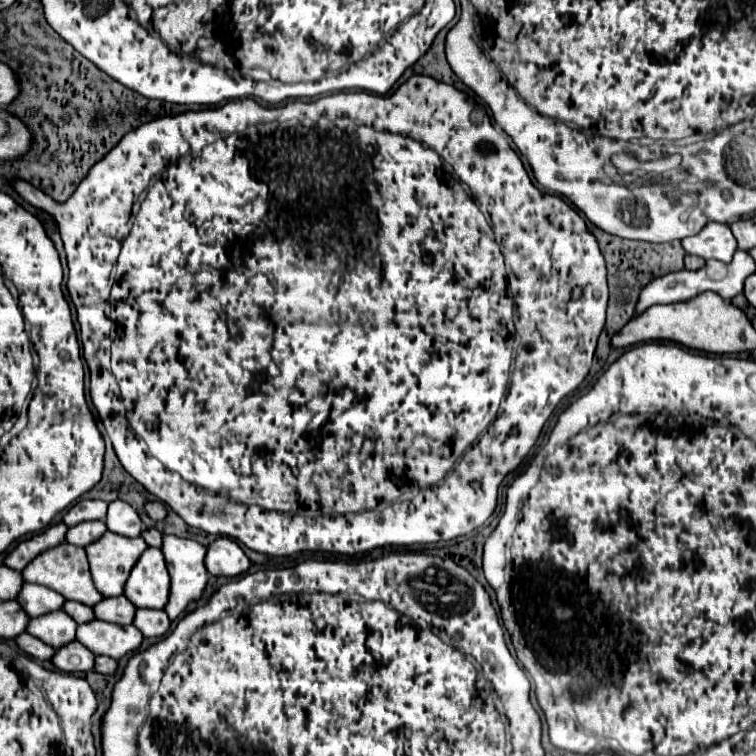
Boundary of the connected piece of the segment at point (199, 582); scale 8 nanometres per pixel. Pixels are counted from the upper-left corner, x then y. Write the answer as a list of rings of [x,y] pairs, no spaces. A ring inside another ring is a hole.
[[[163,536],[161,552],[165,556],[167,570],[169,570],[169,576],[171,576],[171,592],[169,592],[169,604],[165,606],[165,612],[167,612],[169,620],[175,620],[189,606],[189,602],[193,602],[193,600],[197,600],[201,596],[201,592],[203,592],[203,588],[207,584],[209,574],[207,574],[205,564],[203,564],[207,548],[201,546],[195,540],[189,540],[189,538]]]

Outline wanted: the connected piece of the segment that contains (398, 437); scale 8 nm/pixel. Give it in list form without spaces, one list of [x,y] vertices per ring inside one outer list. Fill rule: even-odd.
[[[421,74],[411,76],[405,84],[401,84],[389,96],[377,96],[371,92],[357,90],[357,92],[341,92],[341,94],[323,96],[315,102],[297,100],[297,102],[289,102],[281,108],[269,108],[269,106],[261,105],[253,100],[233,100],[219,108],[207,108],[199,110],[199,112],[183,112],[177,116],[157,118],[157,120],[133,130],[129,136],[125,136],[125,140],[121,140],[121,144],[117,144],[117,148],[113,148],[113,152],[109,152],[103,160],[99,160],[91,168],[89,176],[81,182],[81,186],[77,186],[77,192],[73,192],[73,196],[65,204],[53,204],[53,200],[49,200],[49,196],[45,196],[39,188],[31,186],[25,180],[17,178],[11,182],[13,182],[11,186],[17,190],[17,194],[23,200],[33,204],[35,208],[47,210],[59,224],[59,232],[61,232],[61,238],[65,244],[65,254],[67,254],[67,264],[69,264],[67,288],[69,288],[69,296],[77,308],[77,320],[81,326],[83,358],[85,358],[85,362],[89,366],[89,374],[91,374],[91,384],[89,384],[91,400],[93,400],[93,406],[113,442],[115,454],[117,454],[119,462],[123,464],[123,468],[139,484],[143,484],[147,492],[151,492],[161,502],[171,506],[189,526],[205,530],[215,536],[235,538],[241,544],[245,544],[247,548],[261,552],[261,554],[269,554],[269,556],[291,556],[291,554],[303,552],[303,550],[359,554],[359,552],[367,552],[371,548],[381,548],[381,546],[431,544],[431,542],[439,542],[439,540],[453,540],[457,536],[469,534],[471,530],[479,528],[493,514],[493,510],[497,506],[499,484],[511,470],[515,470],[521,464],[521,460],[533,448],[533,444],[537,442],[539,432],[541,432],[543,424],[547,422],[547,418],[551,416],[555,404],[565,394],[573,392],[585,380],[585,376],[591,368],[597,338],[605,326],[605,308],[607,308],[607,278],[605,276],[607,276],[607,270],[605,270],[605,260],[595,242],[595,236],[589,232],[589,228],[585,230],[585,220],[569,204],[565,204],[559,196],[551,196],[551,220],[549,220],[549,198],[531,184],[529,174],[525,172],[523,162],[519,160],[517,152],[509,146],[507,136],[493,128],[485,108],[481,104],[477,104],[471,96],[459,92],[457,88],[453,88],[445,82],[439,82],[435,78],[421,76]],[[309,104],[317,104],[313,108],[313,112],[317,112],[317,116],[313,116],[313,118],[305,116],[307,114],[305,106],[309,106]],[[143,194],[145,194],[145,198],[139,206],[139,212],[137,212],[135,220],[131,220],[135,200],[139,202]],[[549,276],[551,276],[551,290],[547,290]],[[577,290],[581,292],[579,298],[575,298],[575,294],[573,294]],[[549,304],[551,304],[551,342],[549,342],[549,364],[547,364],[547,312],[549,312],[547,308],[549,308]],[[511,314],[513,314],[513,326],[515,326],[515,340],[509,339]],[[509,348],[513,348],[513,364],[509,364]]]

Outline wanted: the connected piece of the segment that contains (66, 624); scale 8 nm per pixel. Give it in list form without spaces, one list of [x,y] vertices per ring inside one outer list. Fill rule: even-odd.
[[[55,610],[43,616],[37,616],[37,618],[29,618],[29,624],[27,624],[29,634],[37,636],[39,640],[43,640],[45,644],[53,648],[61,648],[73,642],[75,628],[77,628],[77,622],[69,618],[63,610]]]

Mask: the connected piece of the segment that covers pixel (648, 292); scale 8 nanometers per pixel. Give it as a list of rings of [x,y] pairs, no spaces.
[[[737,250],[731,264],[721,264],[719,260],[707,260],[701,270],[679,270],[679,272],[669,272],[661,278],[651,280],[639,294],[639,302],[635,306],[635,316],[641,316],[649,306],[653,304],[675,304],[675,302],[689,302],[691,298],[703,294],[703,292],[715,292],[723,300],[733,300],[737,294],[743,292],[743,282],[749,274],[755,272],[753,258],[745,250]]]

